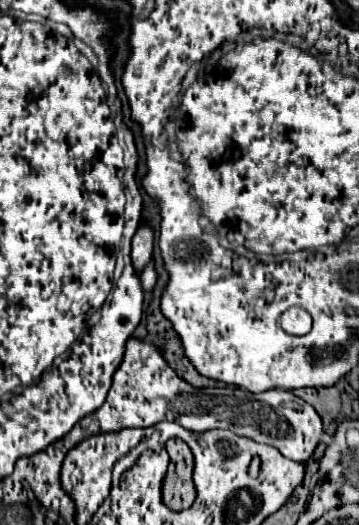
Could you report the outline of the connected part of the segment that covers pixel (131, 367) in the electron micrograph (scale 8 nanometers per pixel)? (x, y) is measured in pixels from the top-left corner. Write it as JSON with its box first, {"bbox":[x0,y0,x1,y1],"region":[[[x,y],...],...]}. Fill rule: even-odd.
{"bbox":[16,339,324,487],"region":[[[130,339],[126,343],[126,351],[122,357],[120,367],[114,373],[112,387],[108,391],[108,397],[100,409],[86,415],[84,419],[74,425],[74,429],[62,437],[60,441],[54,441],[44,451],[22,457],[16,461],[16,469],[20,469],[20,477],[26,477],[26,481],[48,481],[48,487],[52,483],[60,483],[60,471],[62,461],[66,453],[76,447],[80,441],[100,435],[100,433],[118,433],[122,429],[130,427],[154,427],[160,421],[174,421],[182,425],[188,431],[204,433],[210,429],[230,429],[240,437],[248,437],[256,443],[272,445],[276,447],[284,457],[306,463],[316,447],[324,439],[324,425],[316,409],[296,397],[290,391],[266,391],[266,393],[246,393],[238,387],[224,385],[224,387],[210,387],[210,389],[194,389],[186,381],[182,381],[174,369],[166,365],[160,351],[138,339]]]}

